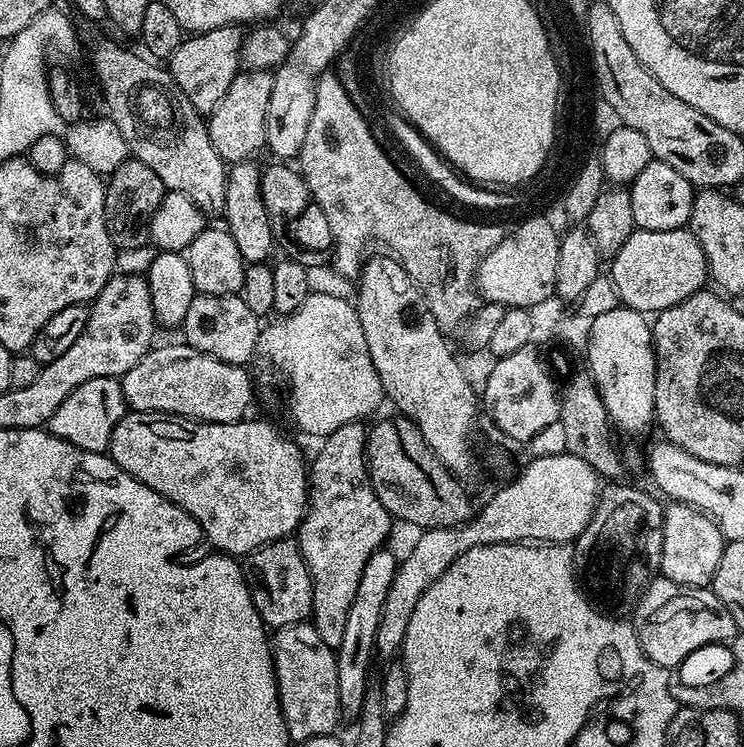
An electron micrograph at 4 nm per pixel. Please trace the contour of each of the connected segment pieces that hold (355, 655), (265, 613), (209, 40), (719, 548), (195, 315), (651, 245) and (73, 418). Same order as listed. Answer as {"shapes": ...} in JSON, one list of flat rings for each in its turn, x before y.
{"shapes":[[[385,546,374,552,366,562,366,570,362,570,362,582,358,582,358,594,354,594,354,603,350,605,350,615,346,617,346,630,342,634,342,642,336,652,338,666,338,702,340,711,345,717,359,717,362,702,366,698,370,681,368,667,374,661,378,622,386,606,386,594,390,594,390,582,394,582,398,556]],[[295,539,272,540,242,560,242,575,248,582,254,606,269,629,279,630,291,624,303,624,312,615,312,575]],[[227,24,209,32,189,35,178,46,178,50,174,50,174,54,168,57,168,73,174,78,178,90,192,97,194,110,201,114,211,114,218,102,226,98,226,90,230,90,230,84,242,71,240,49,244,46,244,38,245,33,237,25]],[[669,503,664,508,662,522,659,575,673,584,683,584,685,588,709,587,718,570,718,562,722,562,725,543,722,530,704,512,689,504]],[[197,294,186,313,182,325,183,339,202,354,210,354,227,364,247,365,248,359,257,355,257,344,262,321,256,312,243,300,243,295]],[[687,227,661,232,633,230,630,238,626,238,626,242,616,251,615,256,611,257,610,264,612,264,610,275,620,295,621,305,645,314,655,314,670,306,678,306,678,302,701,291,707,285,704,283,709,283,710,280,706,254,702,254,698,238]],[[117,377,90,378,90,382,82,382,78,390,74,390,54,410,54,414,48,420,46,428,53,436,68,440,74,446,91,452,108,452,108,443,114,434,114,426,126,414,126,403,124,401,124,390]]]}

